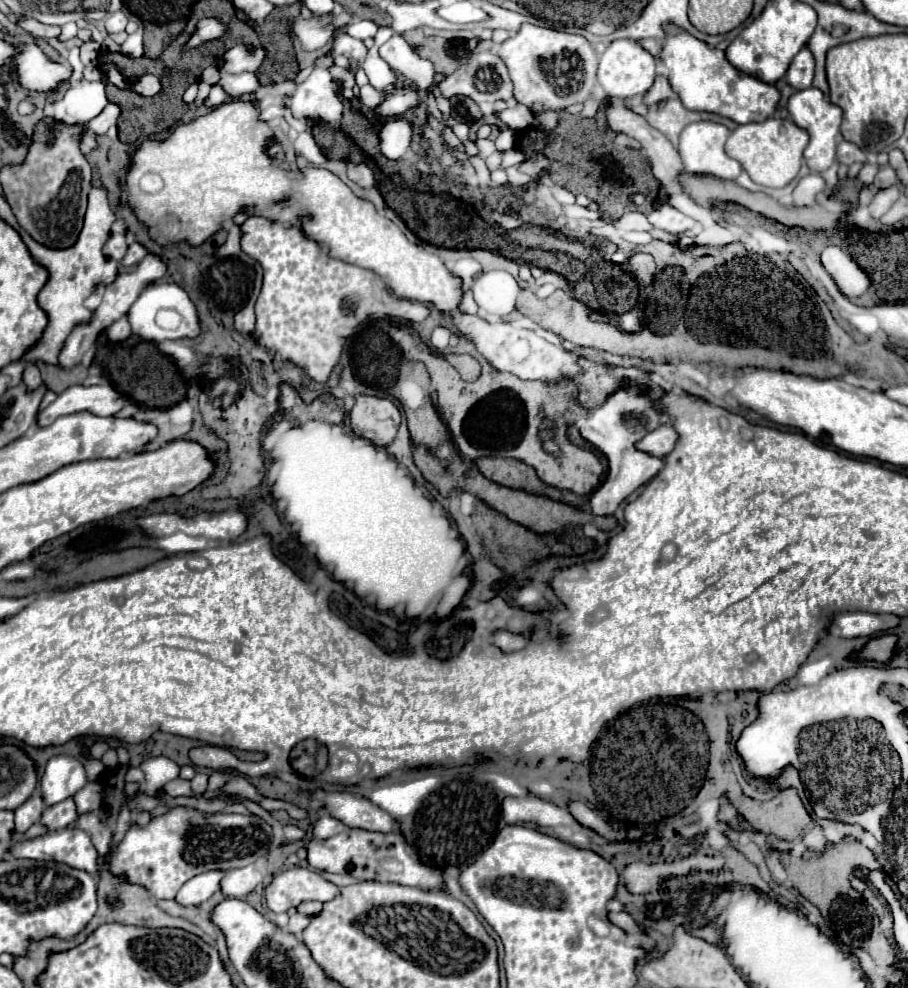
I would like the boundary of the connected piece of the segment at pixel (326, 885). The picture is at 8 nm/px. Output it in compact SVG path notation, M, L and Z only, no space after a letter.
M293 867L269 879L265 887L265 899L271 911L283 913L299 905L299 901L329 901L331 897L335 897L337 889L337 885L321 879L317 873Z

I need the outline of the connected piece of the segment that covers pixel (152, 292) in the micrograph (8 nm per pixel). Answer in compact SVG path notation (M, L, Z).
M153 283L153 285L149 285L137 297L137 301L131 305L131 309L127 311L127 319L129 319L131 331L135 335L139 335L145 341L153 341L153 343L159 343L165 339L183 339L183 337L193 339L201 331L199 315L197 315L193 301L175 283Z

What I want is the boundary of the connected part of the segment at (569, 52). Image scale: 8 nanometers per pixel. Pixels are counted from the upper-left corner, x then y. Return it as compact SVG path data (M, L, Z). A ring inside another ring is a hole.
M523 23L515 35L499 45L497 55L509 69L517 103L525 103L533 113L543 109L559 111L573 103L583 103L591 97L597 81L597 53L583 35Z

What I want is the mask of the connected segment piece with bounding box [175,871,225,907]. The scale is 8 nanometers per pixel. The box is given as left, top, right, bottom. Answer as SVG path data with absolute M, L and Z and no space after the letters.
M211 871L211 873L201 873L191 877L177 893L175 901L183 907L187 905L199 905L207 901L215 891L219 891L219 881L225 875L225 871Z

